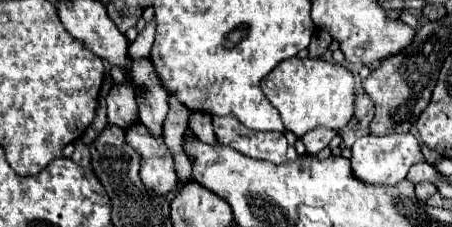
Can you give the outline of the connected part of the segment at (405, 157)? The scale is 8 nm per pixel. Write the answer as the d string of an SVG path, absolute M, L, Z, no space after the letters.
M407 132L407 134L387 134L387 136L363 136L353 144L351 154L351 168L353 174L367 184L397 184L401 182L409 168L417 162L423 162L423 152L419 140Z

